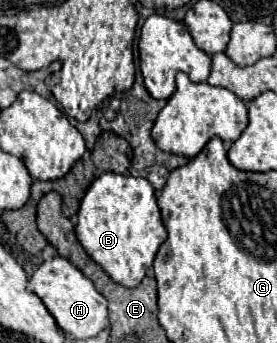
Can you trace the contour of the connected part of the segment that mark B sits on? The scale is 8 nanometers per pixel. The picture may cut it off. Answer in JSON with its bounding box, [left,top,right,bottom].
[76,172,166,288]

